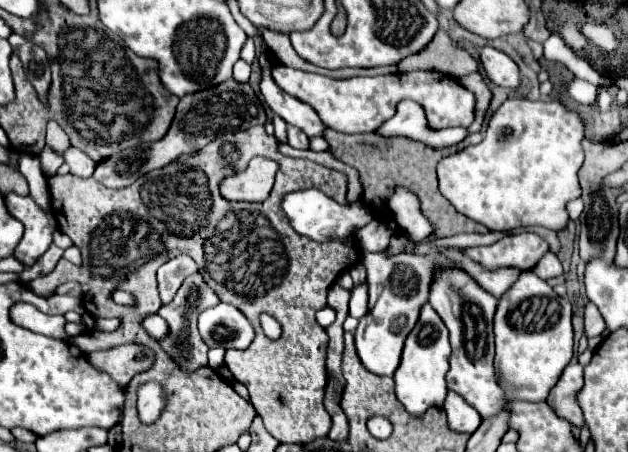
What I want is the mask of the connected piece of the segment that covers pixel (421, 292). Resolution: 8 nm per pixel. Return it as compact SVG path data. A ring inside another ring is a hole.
M449 248L447 251L429 256L402 253L393 257L386 257L386 253L368 253L360 249L360 255L362 255L360 263L366 267L366 273L368 273L370 303L368 303L368 315L360 319L360 325L354 333L356 351L360 357L360 363L368 371L376 375L388 375L388 377L394 375L400 363L404 339L416 325L422 305L428 303L430 283L432 279L436 279L436 271L440 271L440 267L456 261L459 264L458 267L464 269L483 289L497 299L511 287L522 272L513 267L488 271L457 248Z

